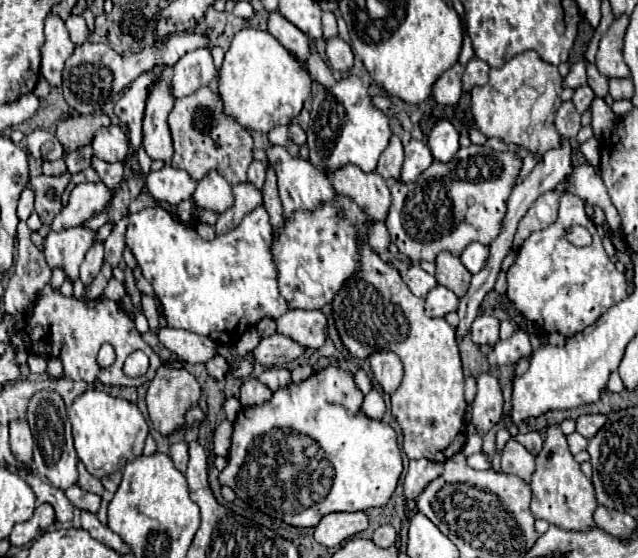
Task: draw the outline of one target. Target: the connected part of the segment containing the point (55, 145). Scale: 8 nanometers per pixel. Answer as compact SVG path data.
M38 128L32 134L28 134L26 142L28 142L28 152L30 152L32 158L58 160L58 158L64 156L64 148L58 142L58 138L44 128Z

